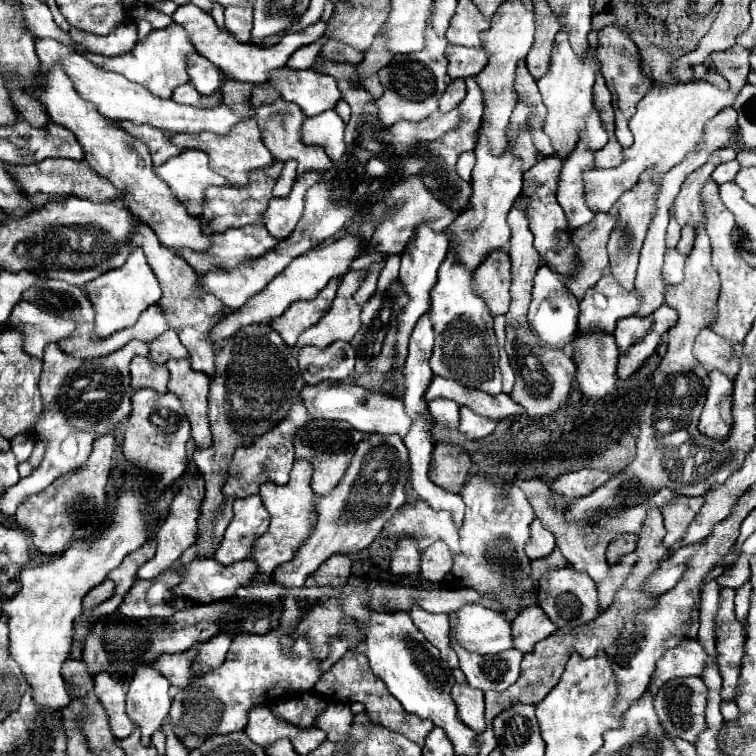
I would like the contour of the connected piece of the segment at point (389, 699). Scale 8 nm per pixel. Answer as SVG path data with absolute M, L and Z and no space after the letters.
M348 650L330 670L326 670L322 674L322 678L318 678L314 692L320 694L322 698L336 698L340 702L360 702L366 708L366 714L370 716L370 720L374 724L384 726L390 732L398 732L402 736L406 736L408 740L416 742L418 746L424 746L424 738L426 734L434 728L434 724L430 720L422 720L414 714L406 714L406 710L402 710L402 704L398 704L398 700L386 690L386 684L372 674L370 666L368 666L368 658L356 650Z

